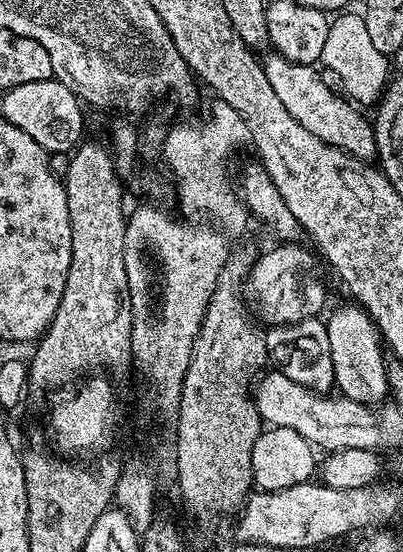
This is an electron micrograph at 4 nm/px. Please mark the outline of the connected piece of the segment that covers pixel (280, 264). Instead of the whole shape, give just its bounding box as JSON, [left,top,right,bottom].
[244,244,326,327]

